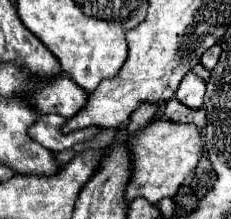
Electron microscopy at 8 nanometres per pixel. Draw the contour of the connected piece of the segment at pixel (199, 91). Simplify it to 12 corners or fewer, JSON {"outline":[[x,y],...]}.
{"outline":[[189,72],[175,98],[189,108],[201,108],[205,82]]}

